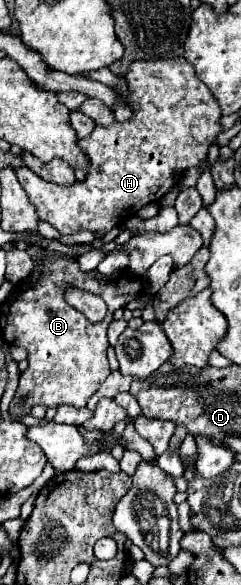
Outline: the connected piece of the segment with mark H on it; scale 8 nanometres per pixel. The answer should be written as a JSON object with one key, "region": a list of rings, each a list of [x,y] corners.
{"region":[[[180,57],[174,61],[154,61],[154,63],[134,61],[130,71],[126,73],[126,81],[132,89],[132,93],[128,95],[128,103],[134,109],[134,117],[128,123],[114,123],[112,127],[96,125],[88,137],[78,141],[82,151],[88,153],[88,159],[92,163],[92,169],[82,183],[62,187],[40,179],[28,167],[16,169],[18,181],[28,193],[30,203],[36,207],[38,219],[54,225],[64,235],[80,233],[84,229],[90,229],[94,233],[108,233],[110,229],[126,221],[130,215],[138,213],[144,205],[156,203],[162,195],[168,193],[172,185],[178,183],[182,171],[206,159],[208,145],[214,143],[218,133],[222,131],[220,129],[222,113],[218,109],[218,103],[208,91],[208,87],[196,77],[194,67],[186,59]]]}

